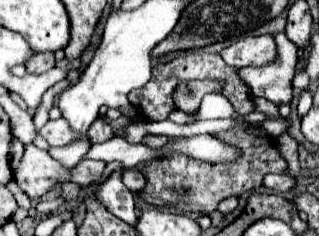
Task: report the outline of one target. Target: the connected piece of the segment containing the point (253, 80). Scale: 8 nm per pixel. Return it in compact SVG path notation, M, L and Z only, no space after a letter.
M283 32L273 34L277 46L277 58L265 66L248 66L238 70L241 78L251 84L255 96L261 96L275 106L291 104L293 88L291 80L295 76L295 66L299 60L297 46L287 40Z

